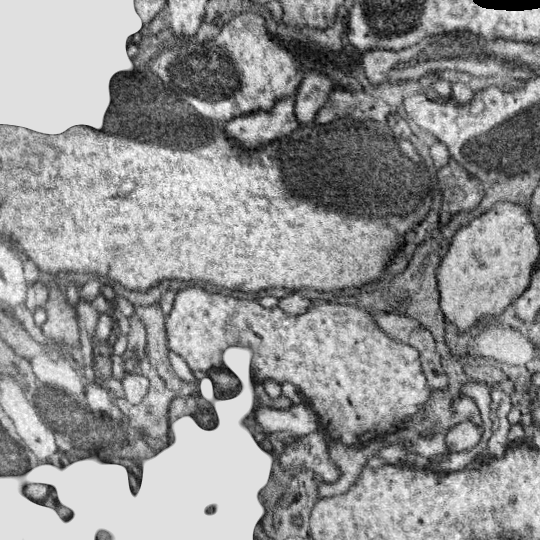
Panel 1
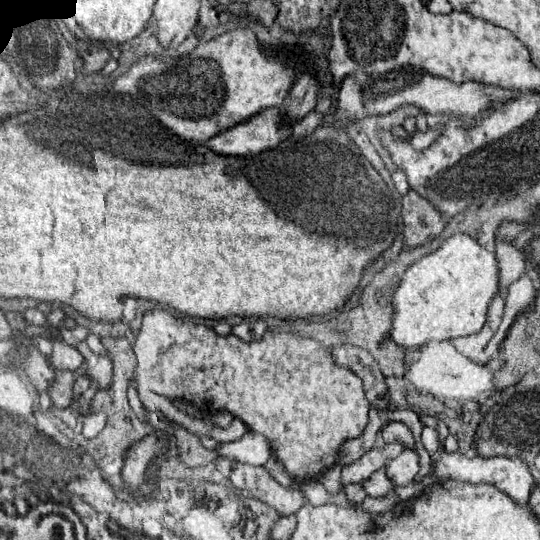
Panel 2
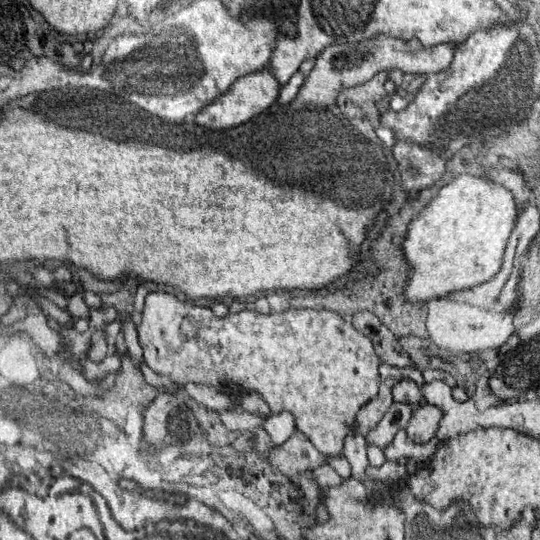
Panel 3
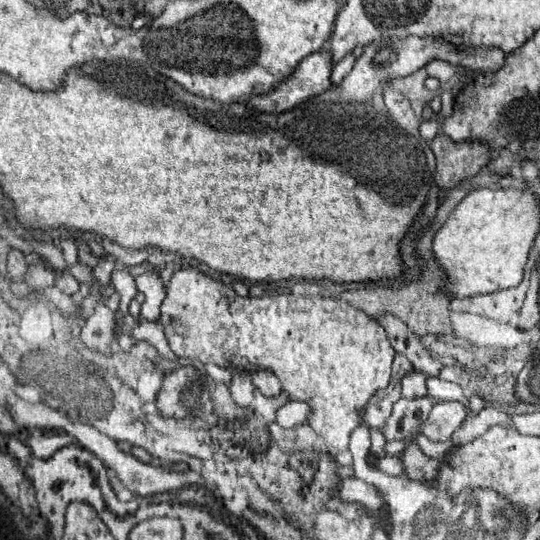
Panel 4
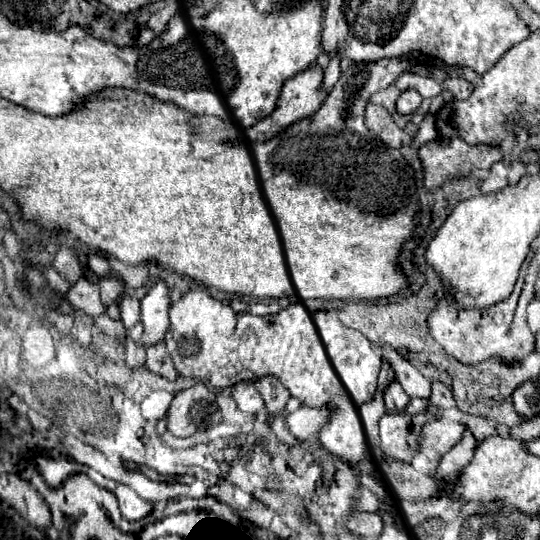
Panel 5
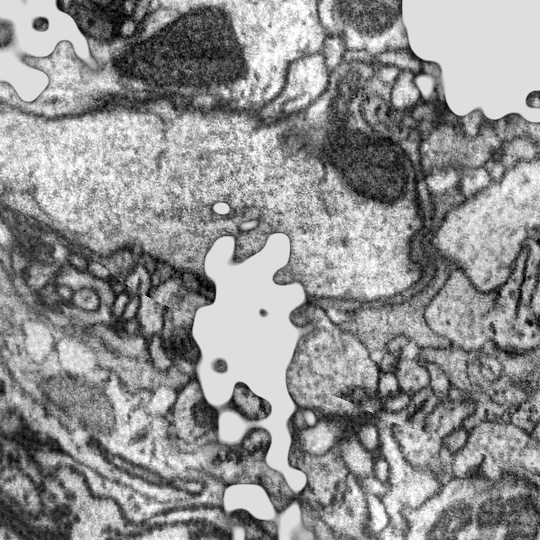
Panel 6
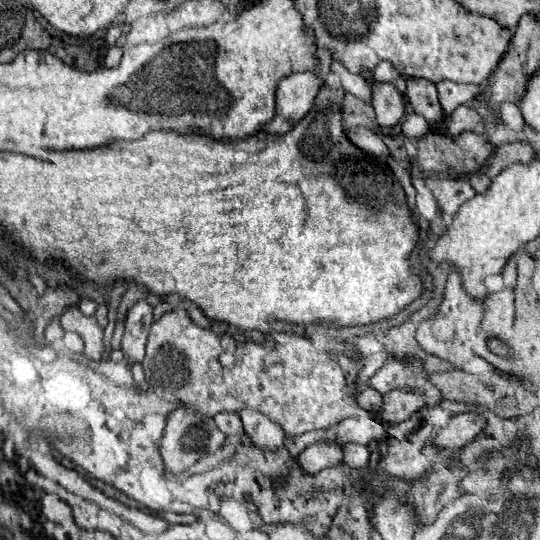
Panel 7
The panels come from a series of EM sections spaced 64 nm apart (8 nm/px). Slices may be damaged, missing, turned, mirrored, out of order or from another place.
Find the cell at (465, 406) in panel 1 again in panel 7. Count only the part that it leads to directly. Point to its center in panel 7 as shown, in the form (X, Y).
(370, 400)

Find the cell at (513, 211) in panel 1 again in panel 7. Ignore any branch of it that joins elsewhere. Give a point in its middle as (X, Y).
(489, 228)

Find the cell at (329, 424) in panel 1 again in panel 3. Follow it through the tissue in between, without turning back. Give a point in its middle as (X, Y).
(318, 365)

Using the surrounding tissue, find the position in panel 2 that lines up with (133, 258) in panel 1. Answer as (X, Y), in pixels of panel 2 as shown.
(98, 299)

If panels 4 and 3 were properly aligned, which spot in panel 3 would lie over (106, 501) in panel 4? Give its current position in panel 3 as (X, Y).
(105, 529)

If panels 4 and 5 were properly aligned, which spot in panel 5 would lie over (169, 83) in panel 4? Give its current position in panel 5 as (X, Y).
(170, 106)

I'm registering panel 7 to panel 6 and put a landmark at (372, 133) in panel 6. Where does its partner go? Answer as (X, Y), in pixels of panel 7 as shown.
(358, 152)

